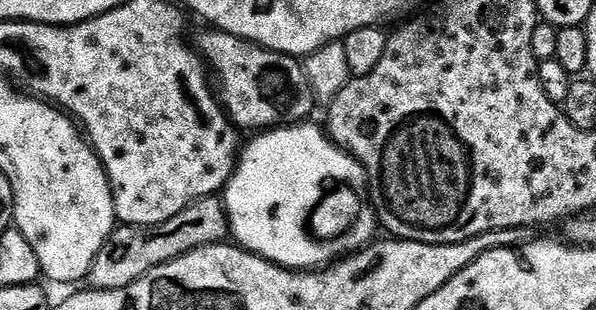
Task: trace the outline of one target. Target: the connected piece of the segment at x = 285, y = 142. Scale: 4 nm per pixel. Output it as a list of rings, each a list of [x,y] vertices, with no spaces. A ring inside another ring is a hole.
[[[296,121],[265,130],[248,148],[241,150],[231,179],[222,191],[235,242],[253,255],[262,255],[277,267],[320,269],[360,251],[378,235],[376,209],[368,189],[366,169],[354,156],[328,138],[323,126]]]

